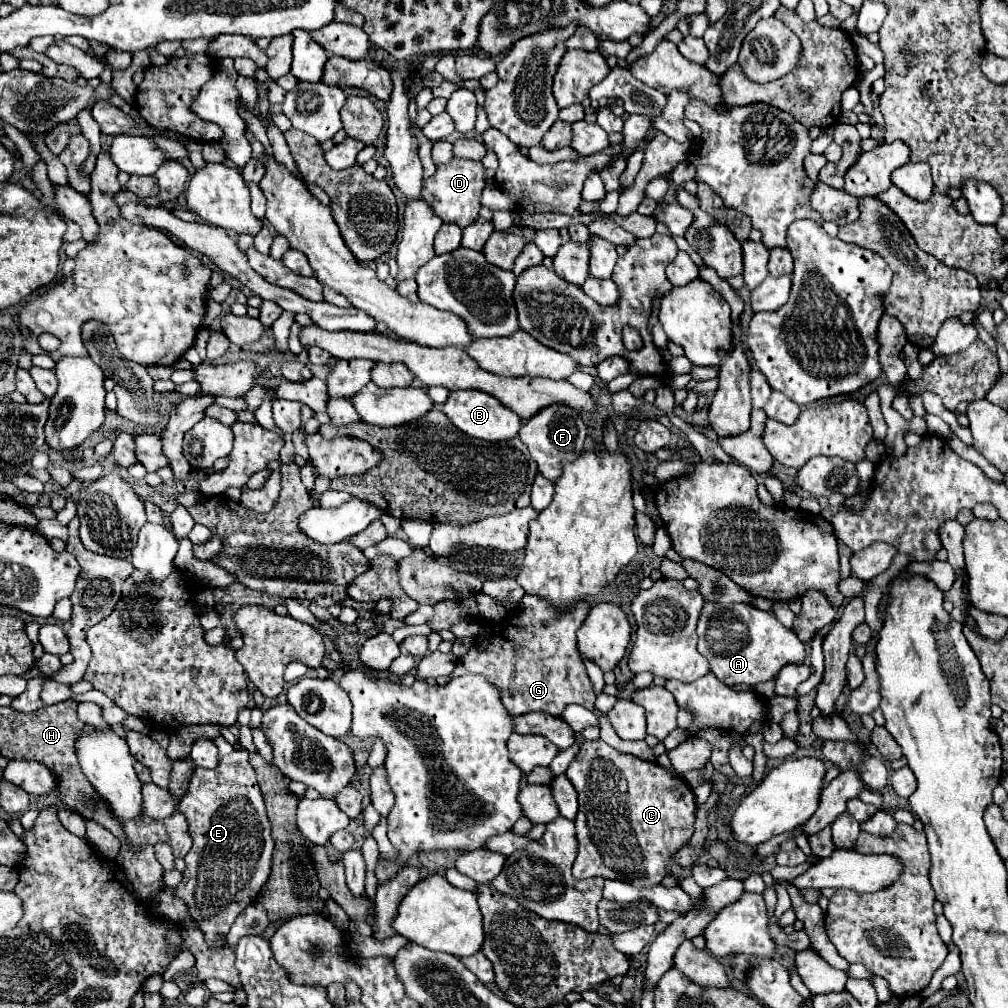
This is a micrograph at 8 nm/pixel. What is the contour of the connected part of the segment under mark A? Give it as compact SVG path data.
M705 603L697 625L699 645L697 651L709 661L711 673L717 675L725 685L759 685L775 679L781 667L805 661L805 645L797 635L781 625L773 613L761 611L753 605L719 605Z

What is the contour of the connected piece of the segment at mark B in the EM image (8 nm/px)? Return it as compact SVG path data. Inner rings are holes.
M475 389L451 391L447 403L443 405L443 413L449 417L449 421L457 429L461 429L469 437L477 437L481 441L507 441L507 439L513 439L519 433L519 427L521 427L521 419L513 411L505 409L491 395L487 395L483 391L475 391Z

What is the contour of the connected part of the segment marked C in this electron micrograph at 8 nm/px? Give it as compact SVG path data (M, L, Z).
M601 739L585 741L579 755L567 769L569 781L579 793L579 813L575 817L577 829L577 859L573 863L575 879L603 877L633 883L635 887L653 887L667 875L679 879L681 867L673 861L673 853L687 845L693 835L695 823L695 795L693 789L675 777L665 767L623 755L617 749L605 745Z

